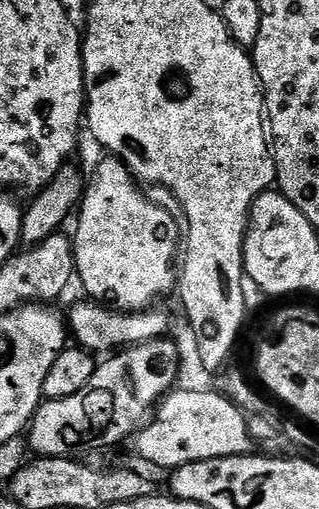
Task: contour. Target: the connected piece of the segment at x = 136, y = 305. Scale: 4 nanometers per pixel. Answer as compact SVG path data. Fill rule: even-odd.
M110 155L105 158L107 161L102 161L94 169L94 174L89 174L86 183L86 193L82 197L82 204L76 213L76 222L78 221L78 230L72 233L72 240L74 243L74 268L76 270L76 276L80 279L84 279L84 285L87 288L87 295L91 302L101 303L106 307L113 307L118 311L125 311L127 314L140 313L143 310L149 310L154 300L157 297L162 297L165 293L173 294L176 286L180 280L179 270L176 268L176 261L174 265L174 256L179 256L180 253L180 241L174 238L174 217L166 209L161 209L154 201L149 201L140 188L139 182L135 181L133 175L130 173L130 169L125 163L118 160L117 157Z

